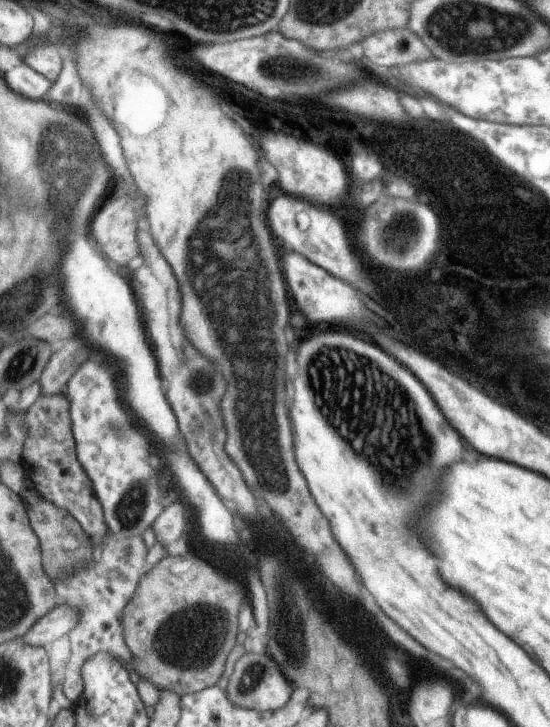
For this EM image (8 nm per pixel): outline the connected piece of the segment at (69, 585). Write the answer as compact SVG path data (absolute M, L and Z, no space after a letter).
M94 564L93 567L85 571L76 571L71 575L66 575L55 583L59 602L67 603L69 606L75 607L78 612L82 612L81 622L67 632L73 656L69 658L65 682L61 684L62 692L72 704L78 701L78 698L82 695L84 685L81 669L87 659L97 653L106 652L114 654L126 663L132 662L132 650L128 647L124 638L123 614L136 593L140 581L140 578L137 578L137 572L135 572L135 576L129 574L129 580L123 580L123 596L113 596L117 592L119 580L111 579L111 576L105 574L100 566Z

